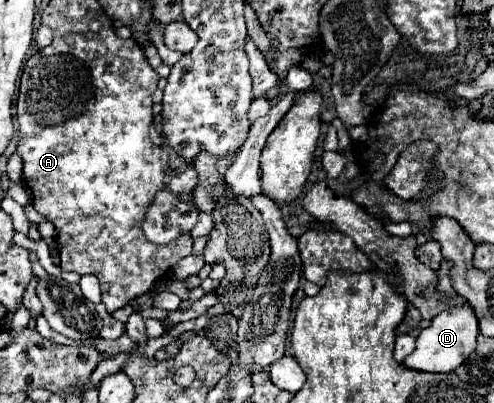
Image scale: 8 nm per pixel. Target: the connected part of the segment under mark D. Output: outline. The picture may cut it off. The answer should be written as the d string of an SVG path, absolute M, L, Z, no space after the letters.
M468 302L452 306L440 312L436 318L432 318L430 326L420 332L416 350L404 360L404 366L422 372L452 372L468 358L468 354L472 354L472 350L476 348L476 336L478 336L478 318L472 306Z

